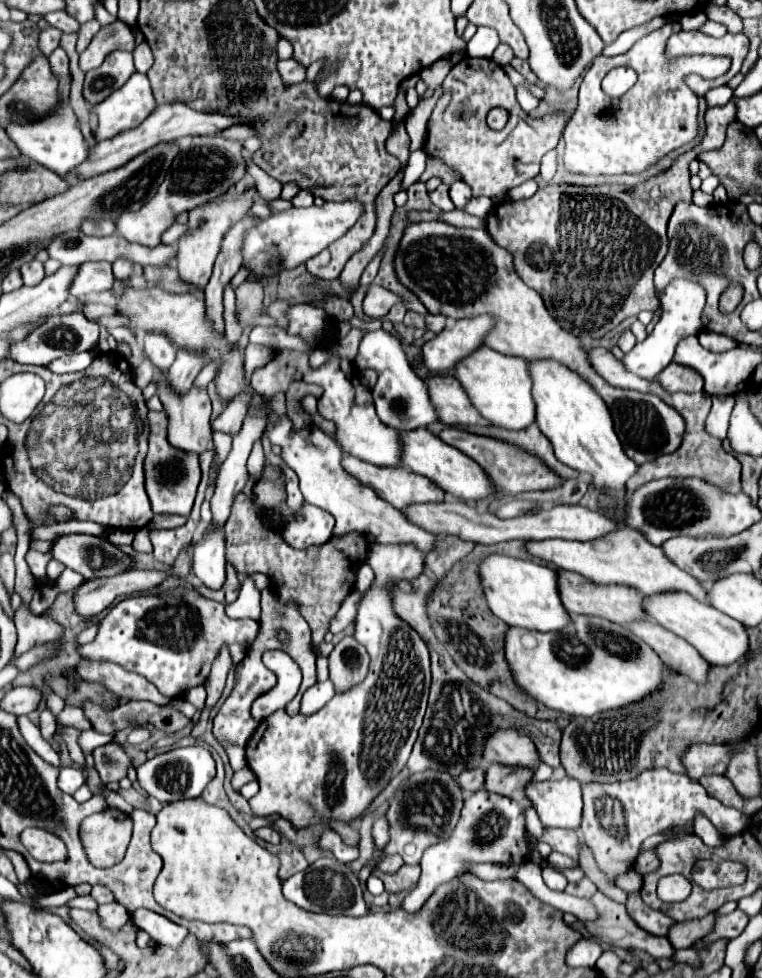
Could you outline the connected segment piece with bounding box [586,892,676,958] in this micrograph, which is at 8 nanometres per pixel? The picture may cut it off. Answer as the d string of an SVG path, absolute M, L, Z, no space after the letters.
M602 892L592 896L592 904L600 912L600 920L586 924L588 932L594 934L600 942L620 946L620 948L638 948L648 952L652 958L672 958L674 946L666 936L652 936L644 932L626 912L624 904L608 900Z

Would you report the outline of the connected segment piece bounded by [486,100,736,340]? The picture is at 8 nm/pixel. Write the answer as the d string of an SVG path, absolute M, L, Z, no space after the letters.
M732 100L722 108L706 110L704 140L694 150L678 156L666 172L660 172L658 176L630 190L624 190L618 184L546 184L538 188L532 198L516 202L508 200L492 206L492 212L486 218L486 230L496 244L502 244L508 252L512 252L516 274L528 288L536 290L542 296L548 312L564 330L578 336L580 340L602 338L624 318L638 316L642 310L654 312L660 306L652 278L654 268L658 268L668 250L666 224L674 210L674 204L692 198L688 164L700 152L720 148L724 144L726 128L734 118L736 106Z

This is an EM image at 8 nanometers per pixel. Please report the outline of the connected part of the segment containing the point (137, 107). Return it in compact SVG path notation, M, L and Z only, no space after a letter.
M136 72L130 80L116 92L112 92L104 102L94 106L90 112L96 114L96 140L112 138L120 132L136 128L144 118L148 118L156 108L148 76Z

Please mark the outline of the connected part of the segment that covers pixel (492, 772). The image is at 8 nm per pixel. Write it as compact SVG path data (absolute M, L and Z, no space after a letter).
M490 764L486 768L486 790L512 796L518 790L524 790L534 776L534 768L508 768L506 764Z

